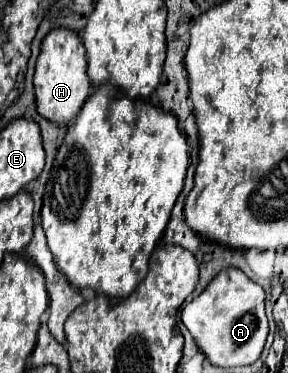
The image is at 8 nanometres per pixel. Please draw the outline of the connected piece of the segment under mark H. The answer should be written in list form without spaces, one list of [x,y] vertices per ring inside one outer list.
[[[57,28],[45,36],[33,78],[35,98],[37,98],[35,106],[43,118],[47,118],[49,122],[57,122],[59,126],[67,126],[77,118],[83,102],[91,94],[91,82],[85,74],[85,66],[87,66],[85,46],[77,32],[67,28]]]

